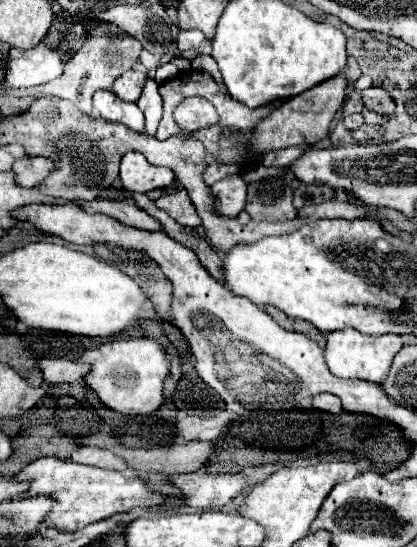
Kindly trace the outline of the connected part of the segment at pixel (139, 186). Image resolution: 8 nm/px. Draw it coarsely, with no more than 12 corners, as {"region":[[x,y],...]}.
{"region":[[127,152],[119,180],[127,192],[147,194],[169,186],[169,168],[151,166],[143,154]]}

